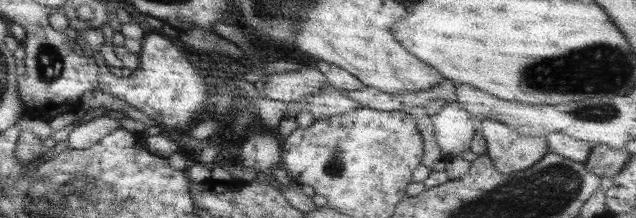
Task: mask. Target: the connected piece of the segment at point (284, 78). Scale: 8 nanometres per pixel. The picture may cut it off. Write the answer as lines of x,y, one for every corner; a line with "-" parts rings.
303,67
297,72
287,72
283,74
271,74
268,76
265,85
264,94
271,100
280,100
281,102
297,102
302,98
291,98
291,96
309,96
309,90
317,92
324,88
319,88
323,82
323,74
312,68

